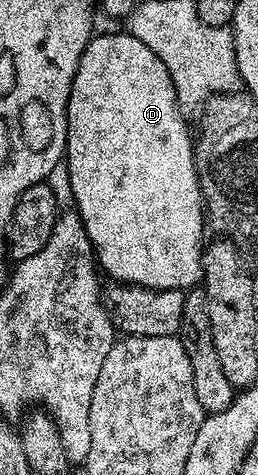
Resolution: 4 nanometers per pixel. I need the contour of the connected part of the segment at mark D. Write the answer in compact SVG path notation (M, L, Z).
M126 32L120 34L96 33L90 44L85 48L81 60L77 64L77 72L73 76L73 84L69 92L67 105L67 152L65 155L65 170L67 166L67 182L71 185L71 194L75 197L74 209L85 224L85 232L95 249L95 260L98 269L108 279L125 282L128 286L144 286L150 290L181 290L186 291L200 281L203 272L203 248L205 237L205 211L203 208L203 193L195 171L195 147L192 131L187 131L185 111L177 100L177 92L173 88L173 80L169 76L169 68L137 40L137 36Z

